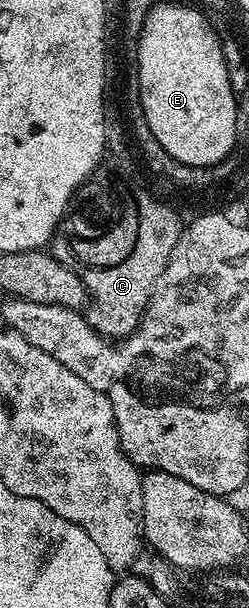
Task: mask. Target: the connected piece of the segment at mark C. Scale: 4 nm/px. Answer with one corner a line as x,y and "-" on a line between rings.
152,193
146,198
137,198
137,206
149,206
149,210
141,210
141,234
137,234
137,250
129,250
126,255
115,257
114,266
77,266
65,250
58,251
55,256
68,269
80,275
91,299
84,311
85,320
90,328
110,340
124,340
141,325
155,284
159,276
163,276
163,268
167,260
171,260
171,252
175,252
175,244
183,229
183,222
177,219
176,212

